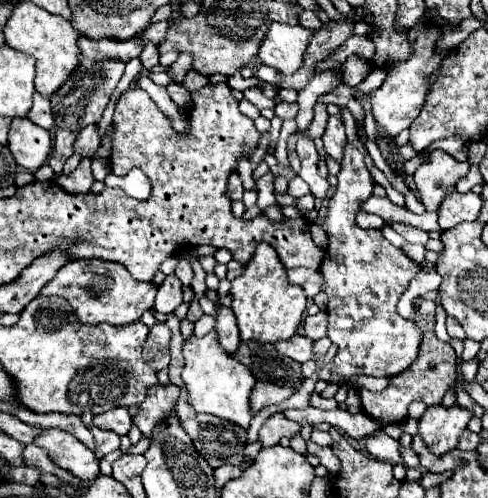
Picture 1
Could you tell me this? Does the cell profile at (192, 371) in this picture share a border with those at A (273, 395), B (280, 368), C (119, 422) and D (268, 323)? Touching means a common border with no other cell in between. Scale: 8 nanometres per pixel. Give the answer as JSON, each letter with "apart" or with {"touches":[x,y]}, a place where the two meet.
{"A":{"touches":[249,400]},"B":{"touches":[245,366]},"C":"apart","D":"apart"}

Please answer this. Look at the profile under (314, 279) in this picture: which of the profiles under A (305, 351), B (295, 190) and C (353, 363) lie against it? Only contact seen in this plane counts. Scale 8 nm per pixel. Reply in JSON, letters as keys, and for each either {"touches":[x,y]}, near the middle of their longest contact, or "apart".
{"A":"apart","B":"apart","C":{"touches":[322,279]}}

